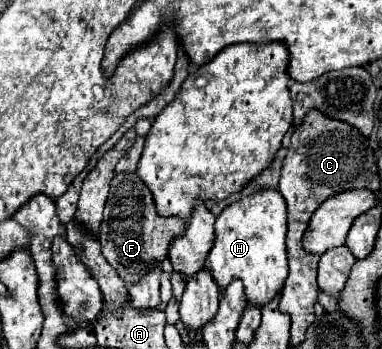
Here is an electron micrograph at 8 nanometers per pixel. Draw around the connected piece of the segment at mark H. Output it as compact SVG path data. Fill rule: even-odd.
M262 189L228 205L216 217L216 239L208 253L212 277L224 289L232 279L242 279L248 301L266 305L284 285L288 275L286 263L286 201L278 189Z

